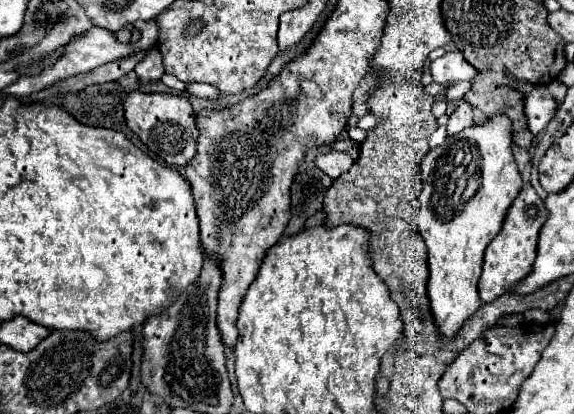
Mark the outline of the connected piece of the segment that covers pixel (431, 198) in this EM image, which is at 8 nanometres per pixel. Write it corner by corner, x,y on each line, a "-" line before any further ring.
503,115
491,117
485,125
473,125
453,137
447,137
443,145
431,149
421,165
423,193
419,197
421,209
417,211
417,227
427,245
427,297
433,321
437,323
439,335
449,339
455,337
461,325
481,307
477,293
477,281
481,275
485,247
499,233
505,213
517,193
521,191
521,175
511,155
511,121

